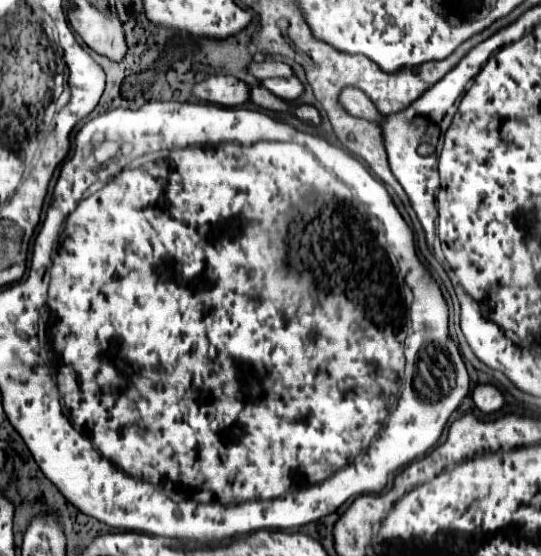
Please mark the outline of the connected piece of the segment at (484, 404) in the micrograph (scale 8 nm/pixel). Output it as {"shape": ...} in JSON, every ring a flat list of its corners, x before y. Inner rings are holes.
{"shape":[[477,385,473,389,473,401,483,413,493,413,503,405,503,393,495,385]]}

